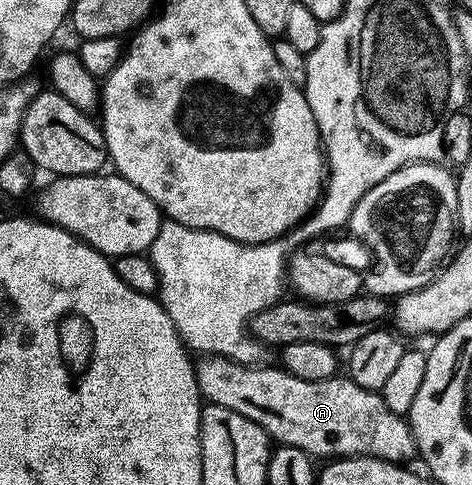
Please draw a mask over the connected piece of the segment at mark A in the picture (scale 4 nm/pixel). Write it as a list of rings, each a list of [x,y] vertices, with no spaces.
[[[203,354],[196,363],[199,392],[203,400],[238,411],[241,415],[262,411],[262,415],[260,414],[262,428],[270,434],[273,440],[288,447],[299,447],[301,451],[307,451],[311,457],[367,455],[373,459],[383,459],[389,463],[403,465],[409,464],[410,458],[415,458],[414,434],[407,416],[392,413],[392,409],[388,409],[388,405],[384,405],[379,392],[364,389],[353,383],[349,377],[302,380],[281,366],[262,366],[237,363],[236,360],[226,359],[222,355]]]

